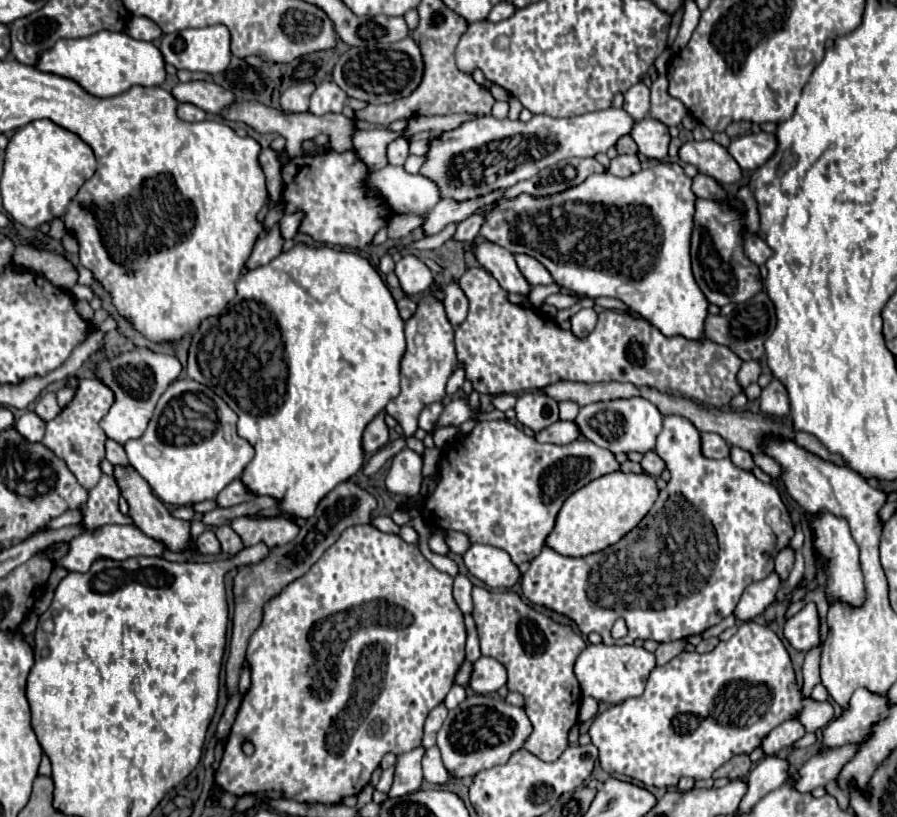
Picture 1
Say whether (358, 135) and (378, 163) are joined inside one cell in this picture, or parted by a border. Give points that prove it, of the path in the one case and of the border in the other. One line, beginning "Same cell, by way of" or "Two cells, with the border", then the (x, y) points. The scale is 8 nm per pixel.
Same cell, by way of (379, 146)

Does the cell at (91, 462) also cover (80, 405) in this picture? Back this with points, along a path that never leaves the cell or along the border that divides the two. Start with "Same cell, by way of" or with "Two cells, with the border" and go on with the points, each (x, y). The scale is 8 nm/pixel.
Same cell, by way of (81, 439), (87, 429)

